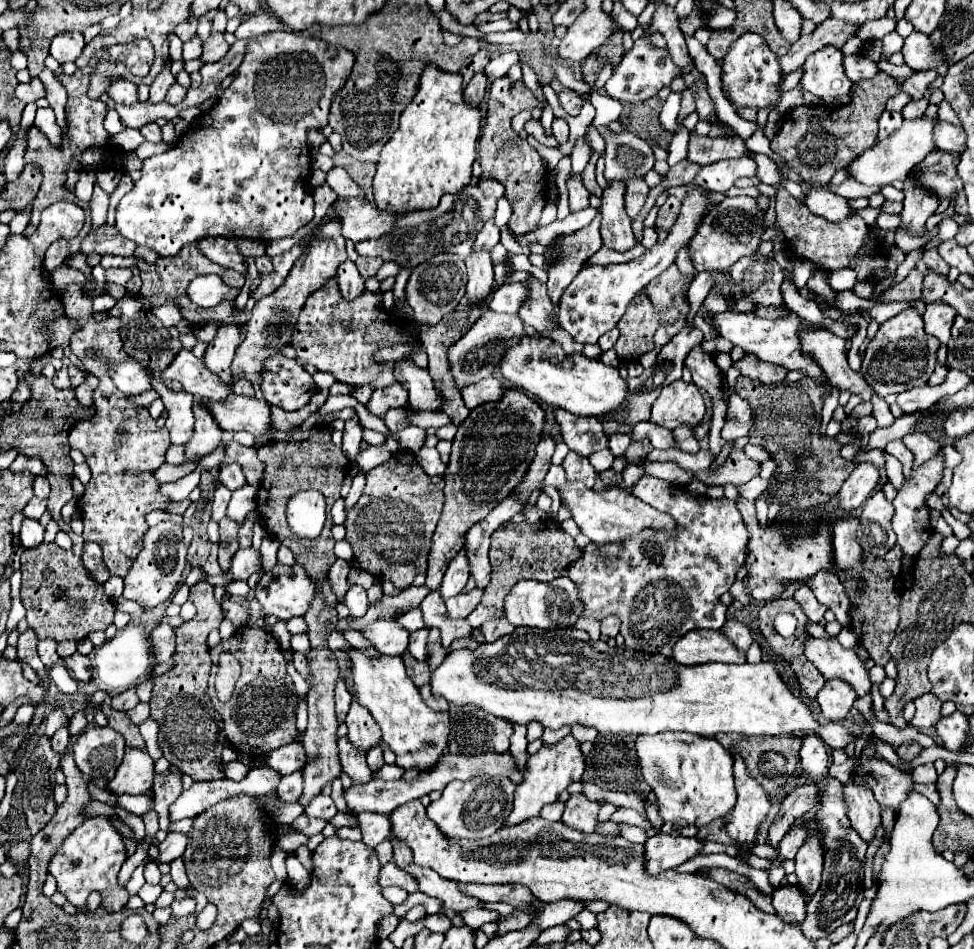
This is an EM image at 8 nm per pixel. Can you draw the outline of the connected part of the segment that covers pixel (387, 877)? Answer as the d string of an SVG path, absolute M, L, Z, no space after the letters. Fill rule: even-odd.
M389 862L389 864L385 864L385 866L381 868L379 884L381 884L383 888L387 888L387 886L399 886L399 888L403 888L403 890L407 890L407 892L417 892L417 890L419 890L419 888L417 888L417 880L411 878L409 872L401 870L401 868L395 866L393 862Z

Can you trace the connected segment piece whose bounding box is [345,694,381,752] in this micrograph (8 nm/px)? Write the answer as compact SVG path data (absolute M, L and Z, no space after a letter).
M351 694L351 710L345 718L345 724L349 728L347 736L357 748L367 752L381 742L381 730L377 722L371 718L371 712L365 706L359 706L359 702L355 702L355 694Z

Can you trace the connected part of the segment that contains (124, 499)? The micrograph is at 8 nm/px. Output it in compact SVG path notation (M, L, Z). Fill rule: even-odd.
M85 360L85 370L99 378L99 386L93 392L93 404L97 408L95 418L77 422L69 430L69 446L85 454L91 468L91 480L85 486L77 506L85 524L83 538L97 542L103 550L105 565L113 576L125 576L141 550L141 538L147 532L145 514L151 510L165 510L183 514L189 508L189 500L173 502L157 492L157 480L151 476L155 468L165 462L165 450L169 448L167 428L159 428L149 416L149 410L127 402L125 394L117 390L107 374L107 366L101 362Z

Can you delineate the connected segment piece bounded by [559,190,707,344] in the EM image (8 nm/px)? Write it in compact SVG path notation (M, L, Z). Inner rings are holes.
M690 190L682 201L677 222L667 234L667 240L663 244L655 244L651 250L645 252L645 256L635 258L625 264L609 264L609 266L585 266L579 270L575 280L563 290L561 302L559 302L559 326L571 334L575 342L581 344L595 344L601 334L609 332L617 326L621 314L627 310L629 302L643 290L653 278L657 278L661 272L665 272L681 246L685 246L697 232L699 226L699 214L707 206L707 192L701 194L700 190Z

